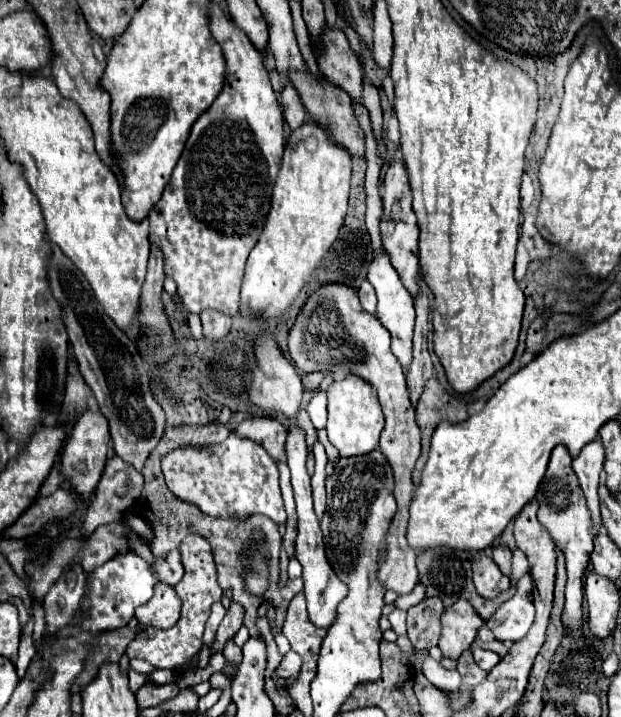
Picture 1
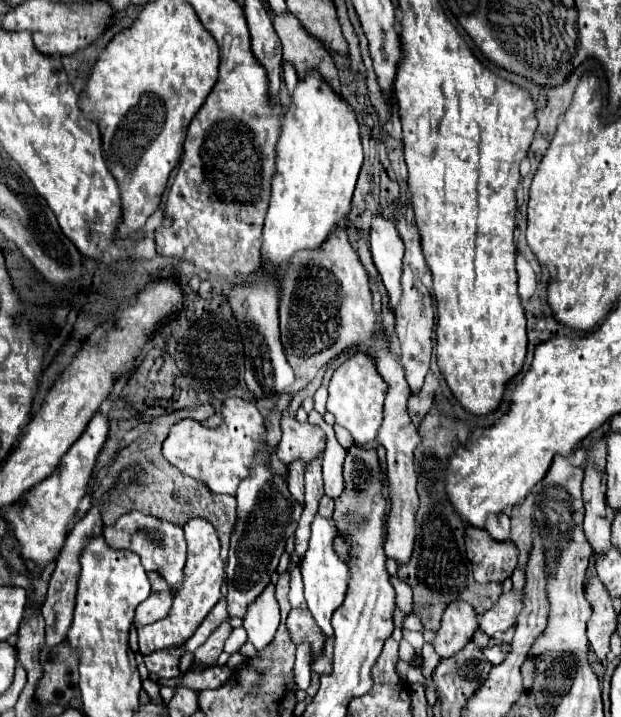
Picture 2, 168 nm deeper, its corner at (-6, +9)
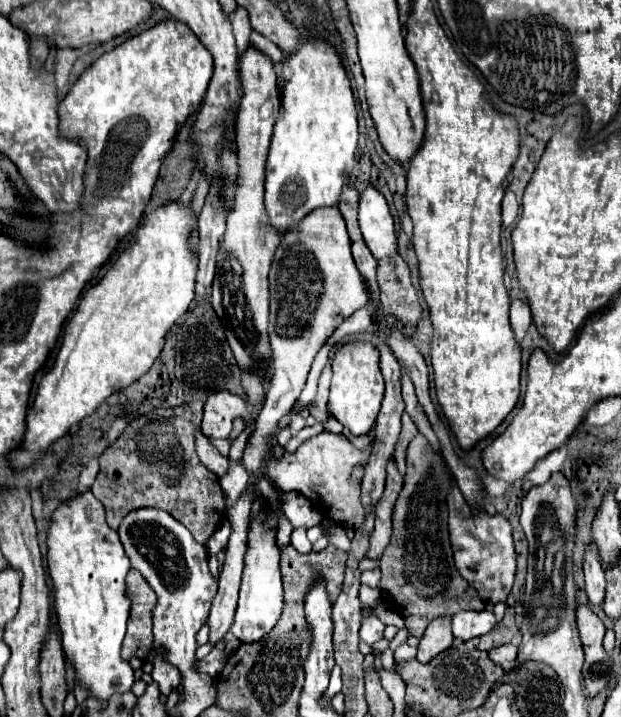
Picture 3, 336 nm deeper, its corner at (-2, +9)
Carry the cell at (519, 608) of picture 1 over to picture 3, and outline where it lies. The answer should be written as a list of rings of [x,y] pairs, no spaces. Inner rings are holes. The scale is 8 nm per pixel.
[[[467,610],[453,616],[453,634],[459,640],[471,640],[477,636],[483,636],[485,632],[491,632],[497,626],[497,618],[493,610]]]

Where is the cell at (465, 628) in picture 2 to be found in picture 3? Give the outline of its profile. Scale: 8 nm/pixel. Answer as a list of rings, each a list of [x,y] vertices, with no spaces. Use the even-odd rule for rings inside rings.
[[[451,614],[439,616],[425,630],[425,634],[423,634],[423,638],[421,638],[419,646],[417,646],[417,650],[419,650],[417,660],[419,662],[429,662],[439,652],[451,648],[453,642],[455,642],[455,636],[451,632]]]

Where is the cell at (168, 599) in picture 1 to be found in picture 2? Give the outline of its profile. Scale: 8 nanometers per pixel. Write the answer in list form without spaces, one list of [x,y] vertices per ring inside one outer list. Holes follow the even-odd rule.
[[[149,572],[147,576],[151,582],[151,596],[143,604],[139,604],[139,608],[135,612],[135,628],[157,622],[163,616],[167,616],[171,610],[173,594],[169,592],[167,582],[157,572]]]

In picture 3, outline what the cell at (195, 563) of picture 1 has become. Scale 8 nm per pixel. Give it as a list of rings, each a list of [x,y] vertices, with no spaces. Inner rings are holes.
[[[225,520],[225,522],[215,530],[215,534],[211,536],[211,540],[207,540],[207,544],[205,544],[207,554],[219,554],[219,552],[227,546],[229,532],[231,532],[231,528],[229,528],[229,522]]]

